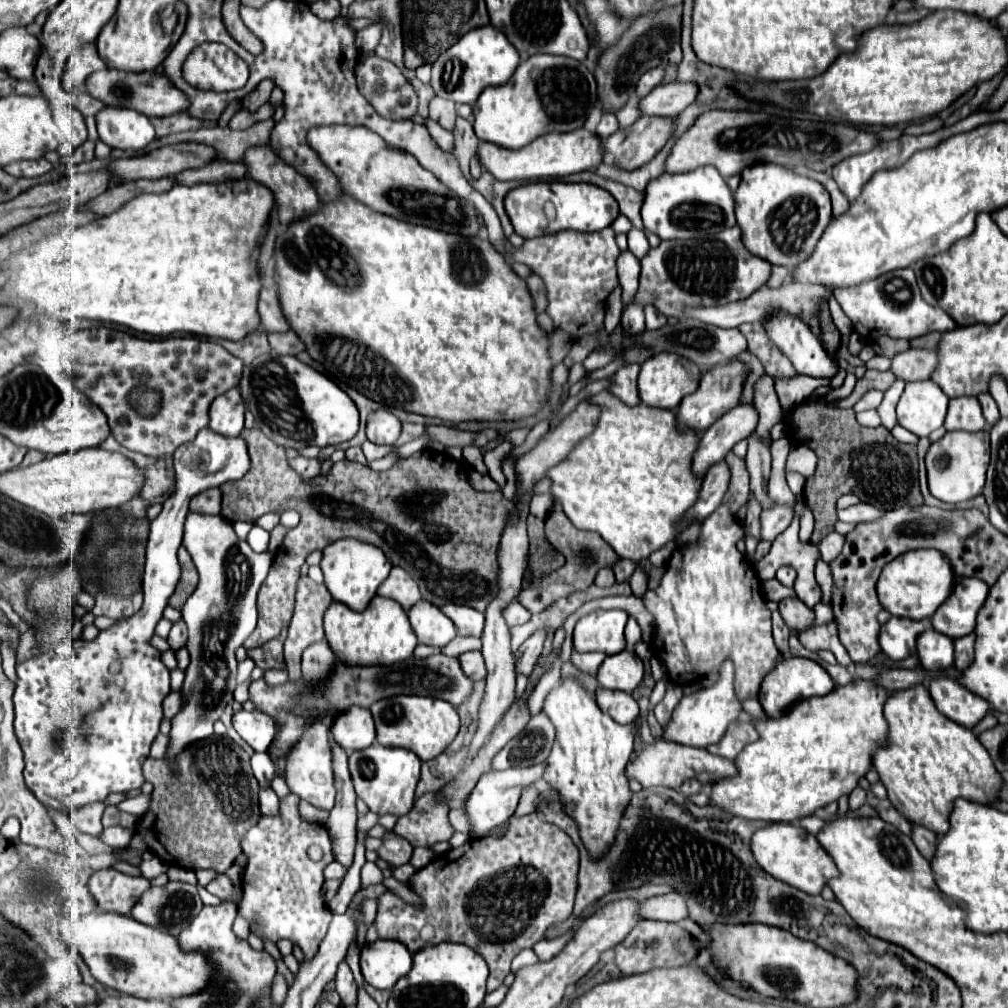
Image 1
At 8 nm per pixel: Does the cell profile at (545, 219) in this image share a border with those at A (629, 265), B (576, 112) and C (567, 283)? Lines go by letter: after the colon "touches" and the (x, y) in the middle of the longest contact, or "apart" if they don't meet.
A: apart
B: apart
C: touches (568, 228)

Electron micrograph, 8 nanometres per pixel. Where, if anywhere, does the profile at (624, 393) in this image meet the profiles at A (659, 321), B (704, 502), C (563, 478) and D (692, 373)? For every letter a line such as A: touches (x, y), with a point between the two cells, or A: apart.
A: apart
B: apart
C: touches (622, 400)
D: touches (637, 385)

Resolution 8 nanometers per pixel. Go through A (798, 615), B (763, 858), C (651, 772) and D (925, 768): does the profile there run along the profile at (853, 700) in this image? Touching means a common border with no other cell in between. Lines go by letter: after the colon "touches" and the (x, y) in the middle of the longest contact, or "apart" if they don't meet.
A: apart
B: touches (784, 821)
C: touches (727, 777)
D: touches (888, 729)

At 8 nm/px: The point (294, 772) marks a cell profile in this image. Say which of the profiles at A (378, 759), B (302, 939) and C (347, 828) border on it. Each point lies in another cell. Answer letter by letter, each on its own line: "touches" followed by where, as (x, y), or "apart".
A: apart
B: touches (296, 795)
C: touches (332, 771)

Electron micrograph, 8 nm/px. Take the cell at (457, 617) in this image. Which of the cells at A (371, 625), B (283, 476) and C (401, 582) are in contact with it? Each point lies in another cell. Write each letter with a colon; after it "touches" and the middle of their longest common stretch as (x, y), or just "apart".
A: apart
B: touches (463, 604)
C: apart

